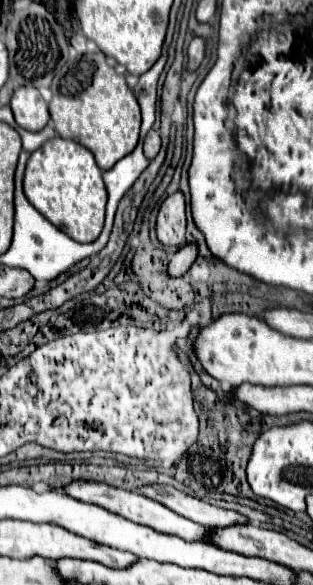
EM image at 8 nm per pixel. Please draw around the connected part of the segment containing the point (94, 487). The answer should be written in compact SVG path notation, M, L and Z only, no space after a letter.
M84 478L72 480L70 484L66 484L66 486L62 488L62 492L68 494L68 496L72 496L72 498L76 498L76 500L80 500L80 502L90 502L90 504L102 506L102 508L106 508L106 510L110 510L110 512L114 512L114 514L120 514L120 516L124 516L124 518L136 522L136 524L150 526L150 528L154 528L154 530L158 530L158 532L164 532L164 534L180 536L180 538L188 540L188 542L200 542L200 540L206 542L206 536L208 536L208 528L206 528L206 526L200 526L200 524L196 524L196 522L192 522L192 520L188 520L188 518L182 518L182 516L178 516L176 512L168 510L166 506L162 506L162 504L150 500L150 498L140 496L138 492L114 488L114 486L108 486L108 484L104 484L104 482L98 482L98 480L84 480Z

